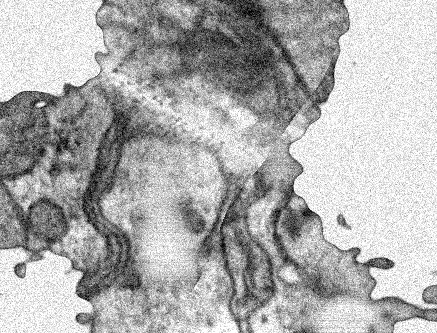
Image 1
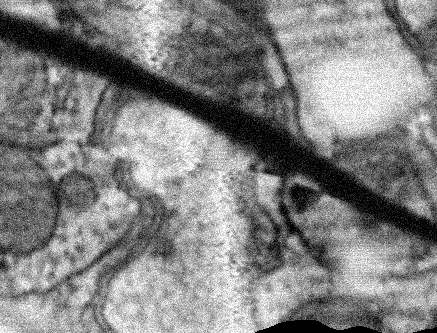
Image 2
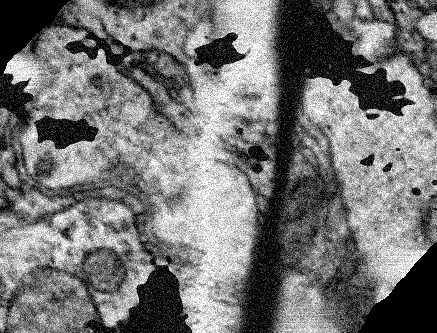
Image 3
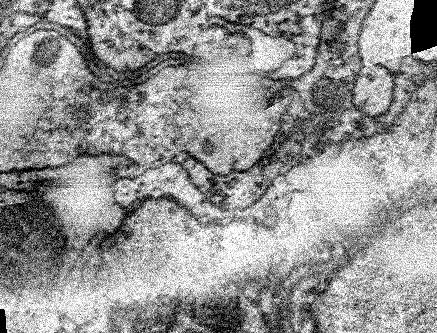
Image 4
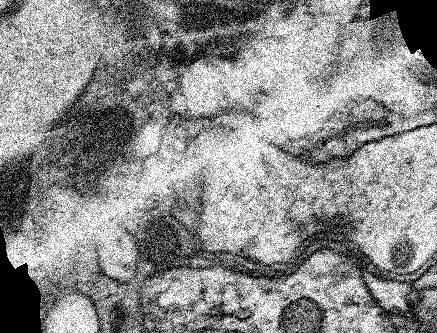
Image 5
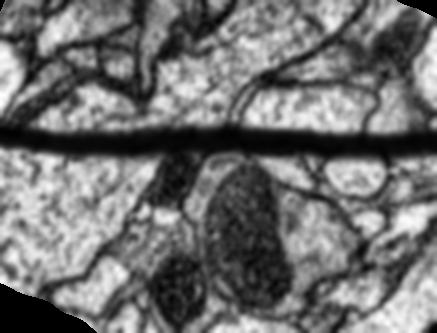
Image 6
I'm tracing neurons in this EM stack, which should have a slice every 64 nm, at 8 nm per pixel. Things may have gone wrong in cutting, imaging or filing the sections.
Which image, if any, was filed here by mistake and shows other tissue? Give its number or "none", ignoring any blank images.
6

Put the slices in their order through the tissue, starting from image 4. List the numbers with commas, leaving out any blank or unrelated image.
4, 5, 3, 1, 2

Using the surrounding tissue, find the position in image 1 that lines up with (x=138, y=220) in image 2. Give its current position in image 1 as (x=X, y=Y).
(x=105, y=255)

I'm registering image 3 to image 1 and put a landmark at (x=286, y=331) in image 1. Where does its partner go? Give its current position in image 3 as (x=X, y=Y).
(x=139, y=14)

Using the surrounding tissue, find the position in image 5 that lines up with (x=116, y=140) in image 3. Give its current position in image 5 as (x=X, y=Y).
(x=361, y=201)

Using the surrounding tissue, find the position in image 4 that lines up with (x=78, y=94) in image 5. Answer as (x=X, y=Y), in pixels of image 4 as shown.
(x=350, y=260)

